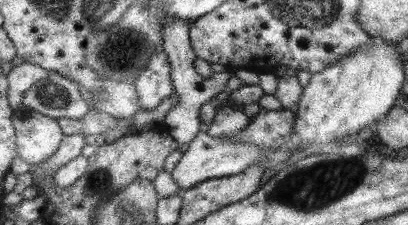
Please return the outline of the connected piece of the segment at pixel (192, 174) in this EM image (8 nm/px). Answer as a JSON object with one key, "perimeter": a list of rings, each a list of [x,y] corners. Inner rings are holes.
{"perimeter":[[[205,129],[199,130],[188,142],[188,148],[181,155],[171,171],[173,182],[181,188],[181,192],[212,178],[221,178],[241,172],[246,166],[257,163],[265,168],[279,166],[291,158],[292,148],[282,150],[262,150],[248,142],[225,142],[220,137],[208,135]]]}

